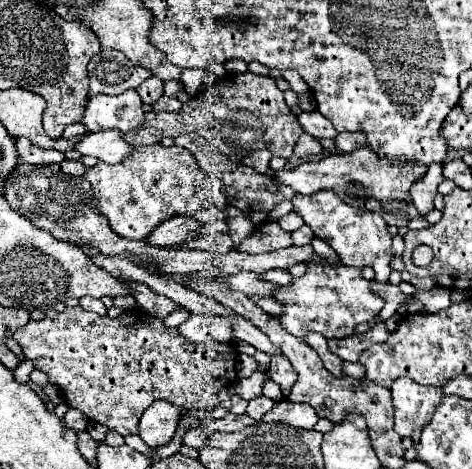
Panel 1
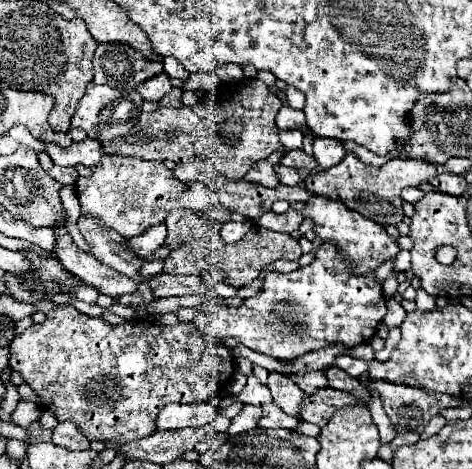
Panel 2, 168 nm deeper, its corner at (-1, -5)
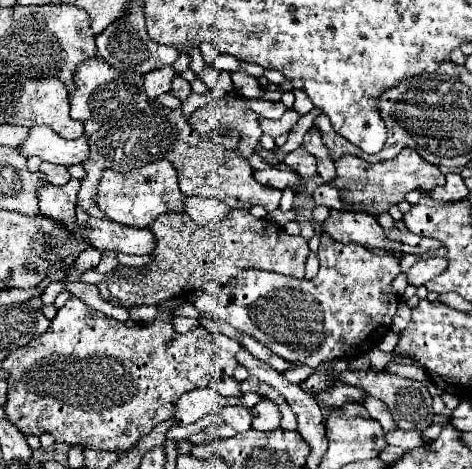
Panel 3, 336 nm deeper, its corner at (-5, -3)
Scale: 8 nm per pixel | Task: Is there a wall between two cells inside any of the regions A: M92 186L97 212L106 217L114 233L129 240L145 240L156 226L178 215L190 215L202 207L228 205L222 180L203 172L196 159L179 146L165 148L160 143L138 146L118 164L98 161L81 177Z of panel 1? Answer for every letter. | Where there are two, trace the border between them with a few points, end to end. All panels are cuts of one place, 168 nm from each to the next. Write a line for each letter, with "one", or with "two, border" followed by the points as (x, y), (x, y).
A: one

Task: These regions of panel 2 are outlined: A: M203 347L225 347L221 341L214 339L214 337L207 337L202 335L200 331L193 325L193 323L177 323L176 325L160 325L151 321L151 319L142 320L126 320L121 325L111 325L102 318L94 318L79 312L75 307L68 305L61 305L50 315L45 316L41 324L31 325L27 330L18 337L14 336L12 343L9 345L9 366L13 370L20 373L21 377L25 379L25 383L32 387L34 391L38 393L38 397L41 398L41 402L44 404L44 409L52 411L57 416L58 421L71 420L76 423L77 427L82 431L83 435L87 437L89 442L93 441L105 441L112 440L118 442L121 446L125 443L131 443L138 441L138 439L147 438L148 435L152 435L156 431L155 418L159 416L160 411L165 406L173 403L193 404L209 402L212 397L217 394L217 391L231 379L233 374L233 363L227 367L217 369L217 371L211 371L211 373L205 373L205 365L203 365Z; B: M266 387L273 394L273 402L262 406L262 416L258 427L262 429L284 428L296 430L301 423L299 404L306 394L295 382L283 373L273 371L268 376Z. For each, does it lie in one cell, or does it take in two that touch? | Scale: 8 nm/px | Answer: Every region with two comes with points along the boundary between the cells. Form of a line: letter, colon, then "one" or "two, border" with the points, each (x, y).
A: one
B: two, border (273, 402), (288, 414), (298, 416)

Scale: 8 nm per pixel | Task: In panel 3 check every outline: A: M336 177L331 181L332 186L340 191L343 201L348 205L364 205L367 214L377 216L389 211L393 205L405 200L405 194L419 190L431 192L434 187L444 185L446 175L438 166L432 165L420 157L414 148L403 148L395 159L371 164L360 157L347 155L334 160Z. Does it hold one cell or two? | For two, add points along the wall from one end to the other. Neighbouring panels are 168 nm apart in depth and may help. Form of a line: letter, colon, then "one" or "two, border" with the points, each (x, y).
A: one

